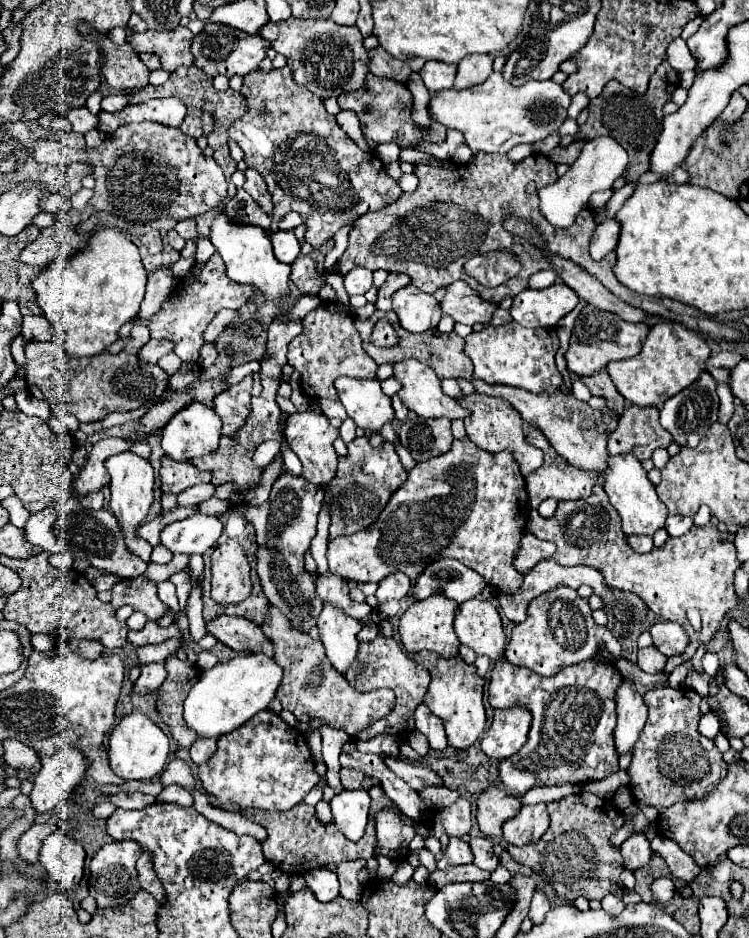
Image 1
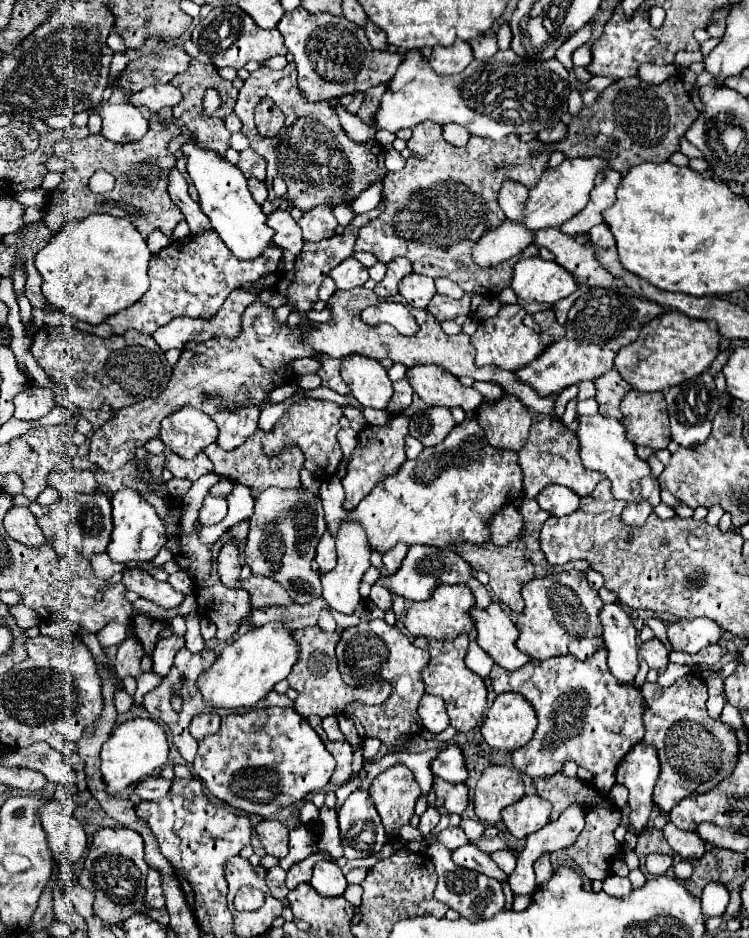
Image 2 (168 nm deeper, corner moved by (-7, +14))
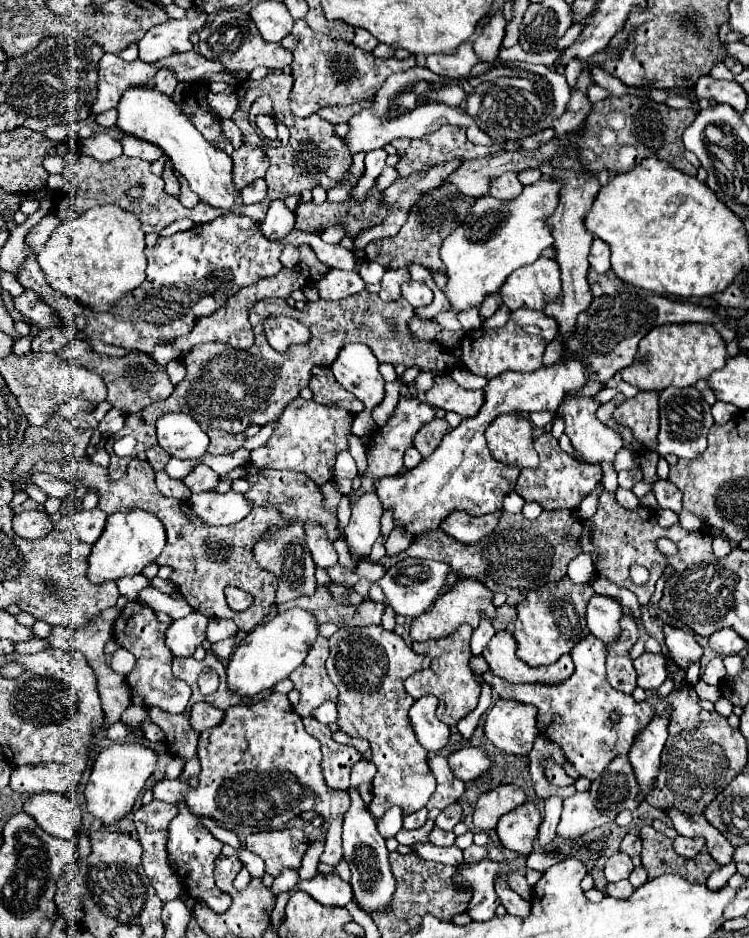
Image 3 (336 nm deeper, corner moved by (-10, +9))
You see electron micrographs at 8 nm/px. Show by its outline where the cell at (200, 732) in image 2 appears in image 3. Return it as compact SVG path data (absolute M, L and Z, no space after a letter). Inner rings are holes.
M203 702L203 704L195 704L191 708L191 720L189 722L191 722L191 728L195 732L203 732L207 728L213 728L221 720L223 720L223 712L219 708L215 708L215 706L211 706L211 704Z

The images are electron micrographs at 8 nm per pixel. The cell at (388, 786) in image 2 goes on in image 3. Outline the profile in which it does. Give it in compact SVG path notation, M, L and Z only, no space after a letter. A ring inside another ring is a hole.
M365 626L339 628L329 638L329 658L325 666L339 690L339 730L347 736L363 736L371 742L371 762L377 766L371 814L381 818L385 810L395 804L403 806L403 816L417 812L435 792L435 776L427 766L425 748L413 734L407 712L415 700L405 692L403 680L409 674L425 670L429 658L415 654L401 636L383 626Z

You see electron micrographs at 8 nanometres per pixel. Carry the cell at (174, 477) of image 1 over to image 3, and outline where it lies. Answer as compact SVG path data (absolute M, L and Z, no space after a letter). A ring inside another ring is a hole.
M197 466L185 480L191 492L215 492L219 484L219 474L213 472L209 466Z

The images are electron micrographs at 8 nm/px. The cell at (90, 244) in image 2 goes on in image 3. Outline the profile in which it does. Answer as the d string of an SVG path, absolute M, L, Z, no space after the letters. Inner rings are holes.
M95 206L75 220L61 222L37 254L37 262L57 292L75 298L87 308L109 310L129 290L145 280L145 234L133 212L119 206Z

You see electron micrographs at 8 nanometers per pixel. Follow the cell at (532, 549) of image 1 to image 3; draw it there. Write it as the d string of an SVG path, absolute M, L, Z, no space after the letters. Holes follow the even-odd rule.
M453 512L443 520L443 528L451 538L457 538L463 544L475 544L481 538L489 536L499 522L501 512L485 514L485 516L469 516L467 512Z

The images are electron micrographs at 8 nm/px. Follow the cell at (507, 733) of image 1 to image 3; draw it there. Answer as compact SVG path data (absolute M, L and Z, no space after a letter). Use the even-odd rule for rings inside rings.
M499 698L485 718L485 736L503 752L527 756L537 730L537 710L531 704Z

